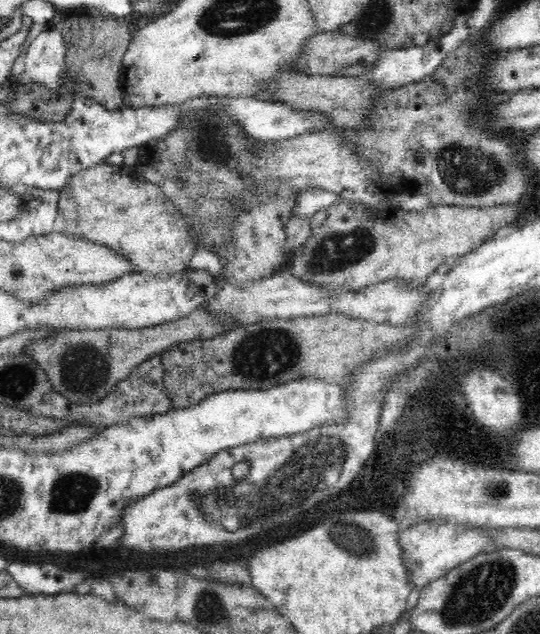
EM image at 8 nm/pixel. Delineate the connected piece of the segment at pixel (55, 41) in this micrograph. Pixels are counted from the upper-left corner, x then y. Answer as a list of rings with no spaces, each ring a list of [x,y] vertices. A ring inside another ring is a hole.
[[[47,24],[31,41],[25,59],[25,70],[17,75],[17,84],[30,88],[43,86],[59,93],[67,56],[65,40],[59,29]]]

